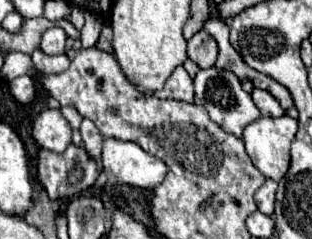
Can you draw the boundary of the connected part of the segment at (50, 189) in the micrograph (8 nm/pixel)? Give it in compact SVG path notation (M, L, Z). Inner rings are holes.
M71 143L65 153L53 153L49 149L39 151L37 177L51 201L69 199L89 189L97 175L97 163L83 147Z

